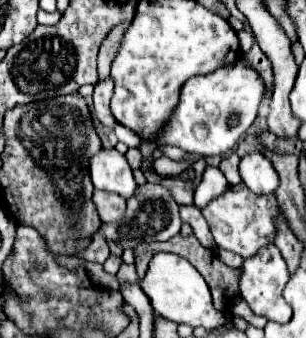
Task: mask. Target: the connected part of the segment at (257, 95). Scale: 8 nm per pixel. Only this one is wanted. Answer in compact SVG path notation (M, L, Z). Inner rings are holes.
M244 56L238 58L232 66L222 66L220 70L208 76L194 76L182 86L176 114L170 118L170 122L162 130L164 134L160 136L160 140L156 140L156 144L178 146L184 152L192 152L200 156L226 154L238 144L242 134L256 120L264 94L266 94L264 80L260 78L260 74L256 74L252 66L248 66ZM196 124L206 126L208 134L204 138L194 136Z

